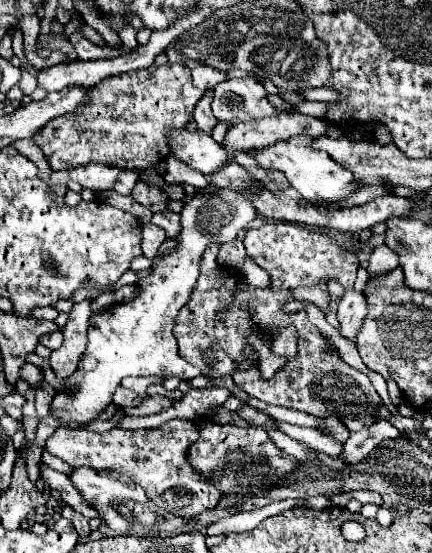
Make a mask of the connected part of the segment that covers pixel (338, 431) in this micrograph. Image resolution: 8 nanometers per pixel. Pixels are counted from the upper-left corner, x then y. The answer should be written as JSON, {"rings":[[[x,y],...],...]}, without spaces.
{"rings":[[[326,415],[326,417],[322,417],[322,421],[326,425],[326,431],[324,429],[318,429],[318,431],[326,433],[328,437],[332,437],[338,443],[346,443],[346,439],[350,437],[350,431],[344,429],[344,423],[340,423],[340,419],[336,419],[334,415]]]}

